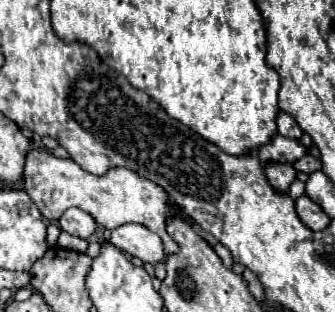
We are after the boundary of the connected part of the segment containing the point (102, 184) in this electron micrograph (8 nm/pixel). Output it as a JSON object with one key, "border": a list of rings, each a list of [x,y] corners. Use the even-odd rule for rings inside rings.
{"border":[[[31,148],[27,152],[27,160],[25,160],[23,186],[47,222],[57,222],[65,210],[77,206],[77,208],[85,210],[87,214],[91,214],[95,218],[95,222],[107,230],[113,230],[113,228],[129,224],[129,222],[143,224],[145,228],[149,228],[151,232],[161,236],[167,256],[175,254],[175,250],[177,250],[177,244],[165,232],[165,220],[173,214],[173,208],[169,206],[169,196],[165,194],[165,190],[161,186],[139,176],[137,172],[133,172],[129,168],[113,166],[113,168],[109,168],[107,174],[95,176],[95,174],[85,172],[73,160],[57,158],[45,148]]]}

